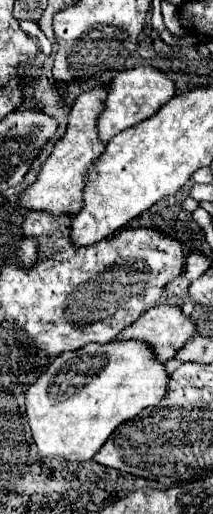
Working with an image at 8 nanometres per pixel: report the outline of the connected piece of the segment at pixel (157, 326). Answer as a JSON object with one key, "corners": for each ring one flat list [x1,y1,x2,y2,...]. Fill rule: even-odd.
{"corners":[[154,306,126,326,118,340,146,342,160,364,170,360,194,336,194,324,176,306]]}

